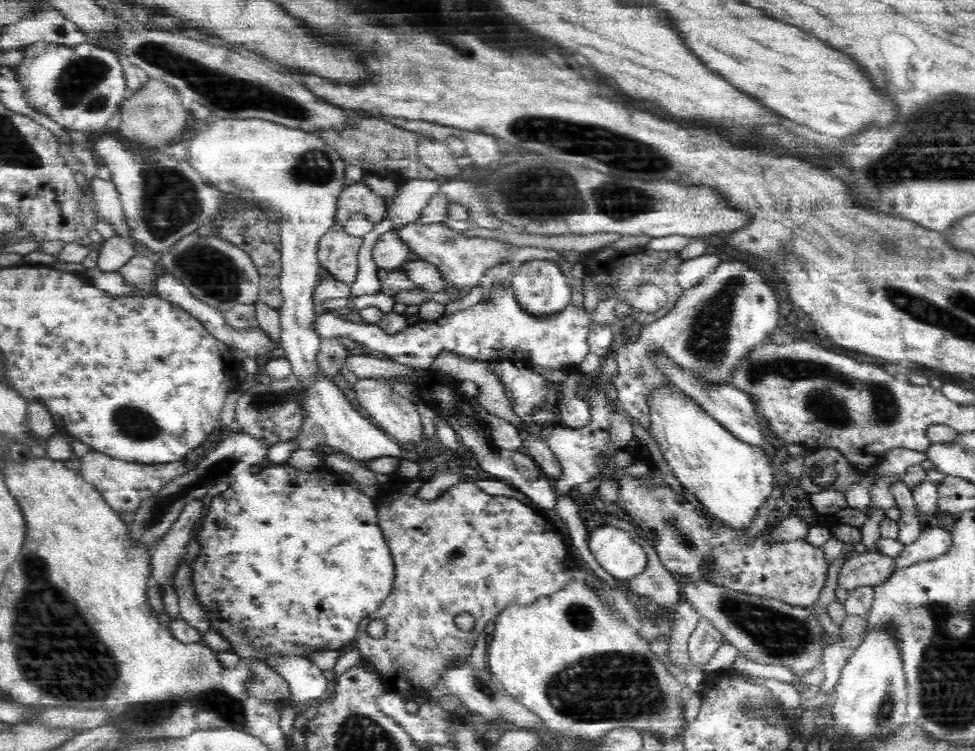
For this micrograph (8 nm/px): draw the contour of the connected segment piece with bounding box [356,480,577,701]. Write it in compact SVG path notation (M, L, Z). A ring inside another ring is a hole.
M471 480L454 484L447 492L442 493L434 504L420 504L420 502L420 500L418 502L415 500L415 496L402 495L390 507L379 506L380 526L385 533L392 557L394 558L395 581L393 582L390 596L386 598L382 606L362 620L360 632L356 639L356 648L360 650L364 664L368 665L378 675L382 684L385 684L385 690L388 693L400 695L406 701L420 698L430 699L431 694L436 692L443 685L443 682L446 681L443 680L445 674L449 673L454 665L465 662L465 658L469 656L474 648L474 642L484 631L489 621L496 620L496 616L502 611L502 608L506 608L510 602L519 602L519 604L534 602L540 596L556 592L556 590L566 584L568 578L577 574L576 569L572 565L572 556L567 552L566 548L562 547L561 538L557 534L557 530L547 524L543 515L515 499L504 496L490 496L490 494L480 490L476 483ZM464 612L468 612L476 621L476 626L470 632L457 629L454 622L456 616L464 614ZM373 620L383 620L386 623L387 632L384 636L374 638L367 634L368 626Z

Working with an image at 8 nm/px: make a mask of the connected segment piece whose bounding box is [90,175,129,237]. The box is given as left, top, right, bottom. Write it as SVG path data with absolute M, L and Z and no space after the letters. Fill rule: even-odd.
M90 175L90 185L94 193L93 199L96 202L98 214L115 226L117 234L129 237L115 184L112 181L103 181Z

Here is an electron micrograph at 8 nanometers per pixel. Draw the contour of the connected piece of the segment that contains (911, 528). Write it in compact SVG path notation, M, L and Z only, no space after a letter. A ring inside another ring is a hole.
M898 481L894 485L894 488L892 488L892 494L901 512L901 518L897 521L900 530L898 530L896 541L902 544L902 547L907 547L913 542L916 542L916 539L922 535L920 513L913 500L912 492L902 481Z

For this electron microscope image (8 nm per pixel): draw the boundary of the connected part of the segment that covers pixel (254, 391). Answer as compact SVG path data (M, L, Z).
M290 370L288 376L271 379L270 384L251 381L242 387L235 407L235 421L232 424L234 432L262 443L266 450L278 443L295 441L302 434L307 419L305 400L309 395L308 381L312 381L309 374L303 380L303 376L297 377Z

